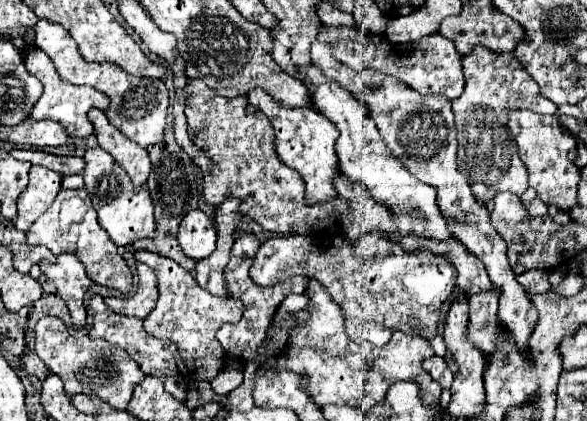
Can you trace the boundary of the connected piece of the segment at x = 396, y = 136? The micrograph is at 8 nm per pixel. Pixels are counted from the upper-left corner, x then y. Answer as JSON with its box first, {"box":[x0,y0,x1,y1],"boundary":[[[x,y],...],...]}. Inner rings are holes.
{"box":[311,41,539,359],"boundary":[[[319,41],[313,43],[311,61],[323,67],[329,79],[335,79],[339,85],[349,89],[361,103],[367,103],[371,111],[371,119],[377,123],[377,129],[381,131],[385,143],[391,147],[391,153],[411,173],[415,173],[417,179],[437,189],[437,203],[443,215],[449,219],[449,229],[475,257],[479,257],[485,263],[485,269],[493,285],[499,289],[497,319],[511,333],[519,351],[523,351],[523,355],[529,359],[527,339],[535,329],[539,313],[535,311],[535,305],[531,303],[525,289],[519,285],[517,275],[511,271],[511,265],[505,255],[507,245],[503,243],[503,239],[499,239],[499,235],[491,227],[489,209],[471,195],[467,179],[457,169],[457,131],[455,131],[451,101],[443,99],[441,95],[419,95],[411,91],[411,87],[407,87],[405,83],[399,83],[399,79],[393,79],[389,75],[379,75],[377,71],[371,69],[355,71],[345,63],[339,63],[333,57],[333,51],[331,47],[327,47],[327,43],[319,43]]]}

